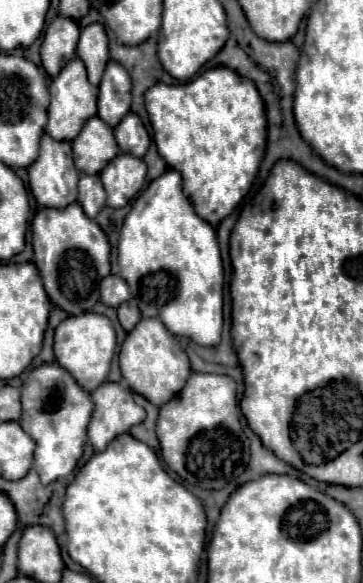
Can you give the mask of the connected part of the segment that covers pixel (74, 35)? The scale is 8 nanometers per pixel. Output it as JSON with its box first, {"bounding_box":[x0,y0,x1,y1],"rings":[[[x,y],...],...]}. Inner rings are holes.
{"bounding_box":[40,17,80,75],"rings":[[[56,17],[42,39],[40,45],[40,57],[42,65],[48,71],[48,75],[58,75],[60,69],[74,57],[76,53],[76,43],[78,43],[80,27],[76,21],[68,17]]]}

